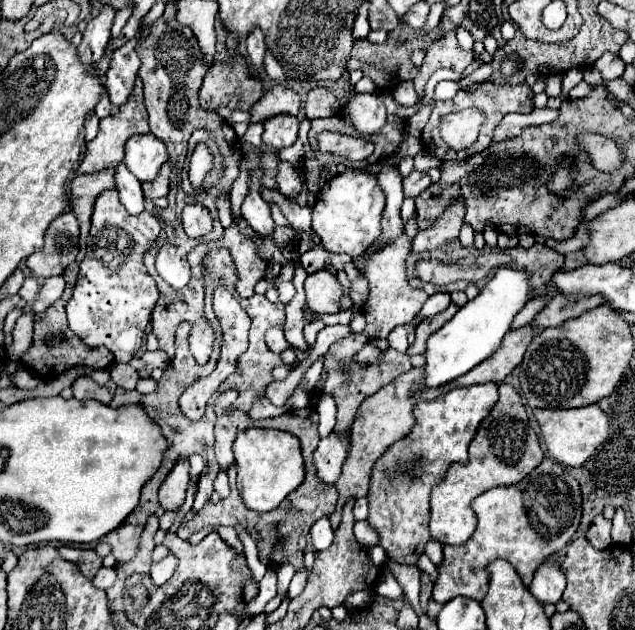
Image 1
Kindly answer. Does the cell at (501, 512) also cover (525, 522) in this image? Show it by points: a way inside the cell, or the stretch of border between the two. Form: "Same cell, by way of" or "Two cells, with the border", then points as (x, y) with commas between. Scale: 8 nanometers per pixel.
Same cell, by way of (513, 522)

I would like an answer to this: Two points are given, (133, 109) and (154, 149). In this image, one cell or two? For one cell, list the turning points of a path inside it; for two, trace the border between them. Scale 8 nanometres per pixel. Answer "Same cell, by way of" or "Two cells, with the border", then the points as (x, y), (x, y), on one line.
Two cells, with the border (123, 162), (124, 148), (127, 144), (127, 141), (131, 137), (133, 137), (133, 135), (147, 134), (150, 132)

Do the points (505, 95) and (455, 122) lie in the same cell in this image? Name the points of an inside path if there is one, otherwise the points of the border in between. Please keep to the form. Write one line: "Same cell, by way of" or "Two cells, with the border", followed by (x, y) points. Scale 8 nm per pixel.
Two cells, with the border (450, 147), (454, 150), (463, 150), (473, 145), (477, 140), (485, 116), (481, 113), (481, 110), (475, 109)

